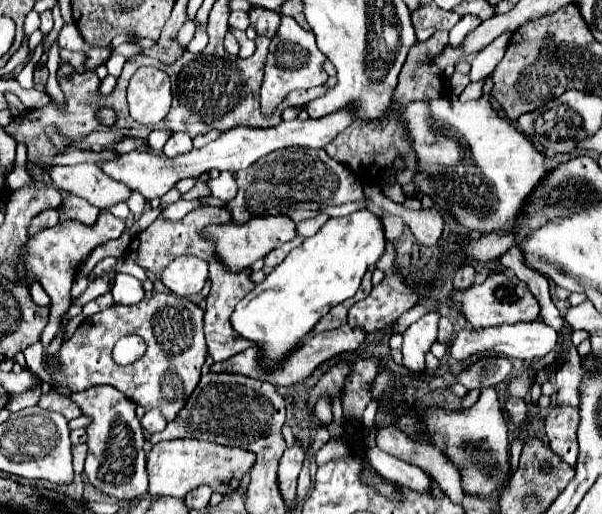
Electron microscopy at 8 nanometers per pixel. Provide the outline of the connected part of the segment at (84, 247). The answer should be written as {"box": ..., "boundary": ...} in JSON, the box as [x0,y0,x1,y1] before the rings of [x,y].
{"box":[25,210,125,350],"boundary":[[[105,210],[99,214],[99,218],[93,226],[87,226],[77,220],[61,220],[57,226],[47,228],[31,238],[31,242],[27,244],[27,254],[25,254],[27,282],[31,282],[31,278],[37,278],[41,282],[41,286],[45,288],[45,292],[51,296],[51,304],[53,304],[49,324],[45,326],[41,340],[39,340],[43,344],[43,350],[47,350],[49,344],[53,342],[53,338],[59,336],[59,332],[61,332],[61,316],[69,310],[71,284],[75,280],[75,268],[77,268],[79,260],[85,258],[95,246],[99,246],[111,238],[119,238],[123,232],[125,232],[125,222]]]}

